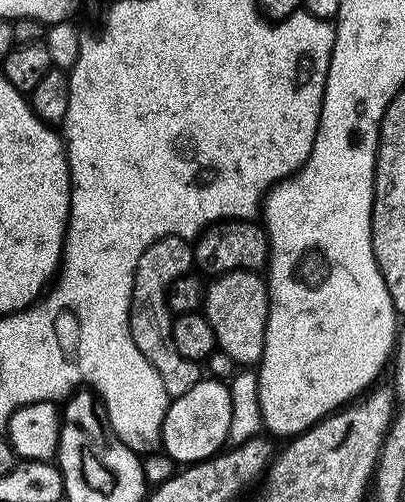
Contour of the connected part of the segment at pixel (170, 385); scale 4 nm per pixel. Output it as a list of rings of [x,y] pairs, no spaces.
[[[168,236],[161,238],[145,250],[140,256],[140,260],[134,269],[134,287],[132,288],[132,300],[130,301],[130,331],[132,340],[136,340],[136,348],[144,352],[144,360],[160,372],[160,380],[164,380],[164,388],[170,393],[171,399],[176,399],[188,388],[192,388],[197,382],[201,382],[204,377],[204,370],[199,363],[187,360],[185,356],[180,356],[180,351],[176,349],[176,344],[170,338],[172,336],[172,324],[174,323],[174,314],[172,313],[172,287],[176,276],[184,276],[195,269],[194,248],[185,238]]]

